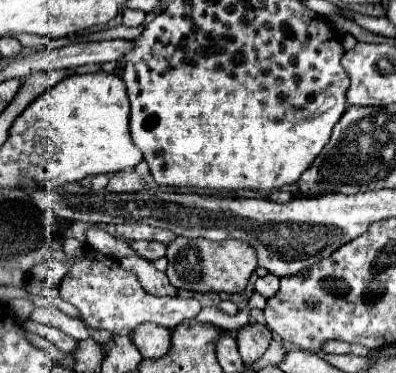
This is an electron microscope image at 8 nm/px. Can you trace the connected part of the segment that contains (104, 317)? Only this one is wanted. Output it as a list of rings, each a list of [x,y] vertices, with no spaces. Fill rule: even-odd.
[[[85,250],[83,256],[67,256],[65,252],[55,252],[53,260],[69,262],[71,268],[65,274],[63,283],[60,284],[59,294],[63,300],[71,302],[83,316],[83,322],[93,330],[109,330],[113,334],[125,334],[131,336],[133,330],[139,324],[155,322],[159,326],[165,326],[173,330],[179,322],[195,318],[201,312],[201,304],[195,298],[159,298],[147,294],[135,272],[123,270],[119,262],[111,262],[107,258],[95,256],[95,250]],[[111,264],[111,266],[109,266]]]

